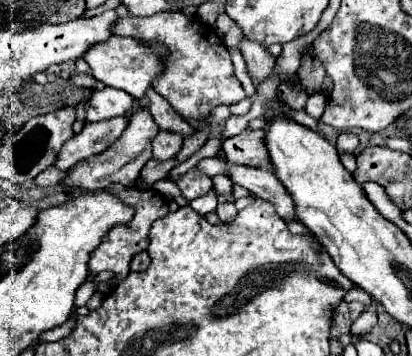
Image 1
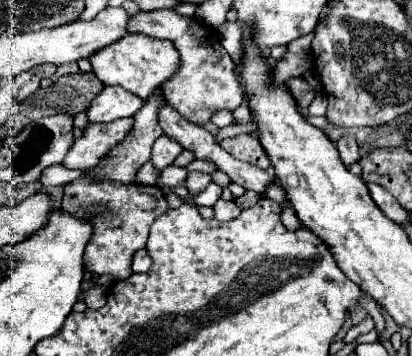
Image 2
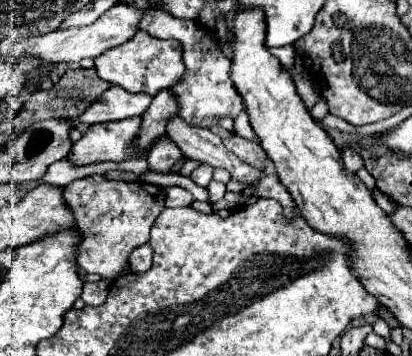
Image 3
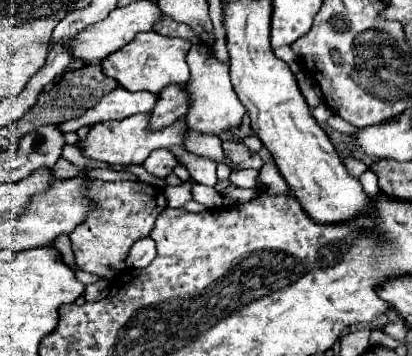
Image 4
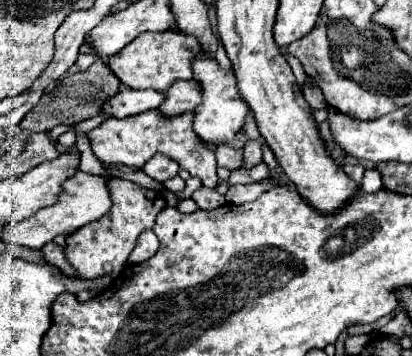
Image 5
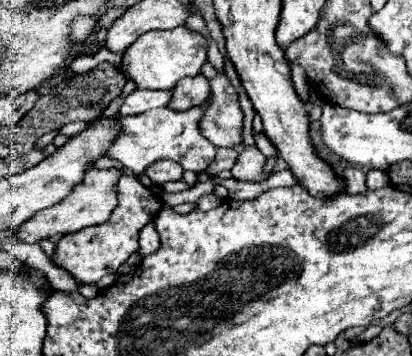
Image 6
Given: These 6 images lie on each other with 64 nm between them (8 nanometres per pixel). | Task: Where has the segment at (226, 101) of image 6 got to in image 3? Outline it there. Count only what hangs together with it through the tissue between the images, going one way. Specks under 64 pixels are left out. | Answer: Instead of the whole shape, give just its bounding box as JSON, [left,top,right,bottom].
[140,8,242,128]

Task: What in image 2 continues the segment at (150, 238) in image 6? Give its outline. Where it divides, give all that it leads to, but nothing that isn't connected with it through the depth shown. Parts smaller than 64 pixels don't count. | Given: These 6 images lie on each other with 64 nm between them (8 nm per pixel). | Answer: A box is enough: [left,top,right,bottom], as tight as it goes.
[132,248,152,272]

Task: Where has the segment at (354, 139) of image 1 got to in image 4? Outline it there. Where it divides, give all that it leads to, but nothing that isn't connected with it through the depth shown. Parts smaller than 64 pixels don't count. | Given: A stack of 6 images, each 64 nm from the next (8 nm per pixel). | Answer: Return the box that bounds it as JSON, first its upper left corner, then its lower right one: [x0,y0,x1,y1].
[344,158,368,178]

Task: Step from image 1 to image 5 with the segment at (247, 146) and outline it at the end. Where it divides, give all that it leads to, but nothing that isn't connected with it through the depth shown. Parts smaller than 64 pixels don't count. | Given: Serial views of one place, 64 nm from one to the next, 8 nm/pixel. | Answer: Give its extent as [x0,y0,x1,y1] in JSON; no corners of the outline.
[216,144,242,170]

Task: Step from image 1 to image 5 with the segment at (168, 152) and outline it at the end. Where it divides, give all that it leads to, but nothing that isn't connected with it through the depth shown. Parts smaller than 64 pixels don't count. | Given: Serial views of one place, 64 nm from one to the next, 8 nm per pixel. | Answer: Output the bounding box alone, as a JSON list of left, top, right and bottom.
[142,156,180,182]

